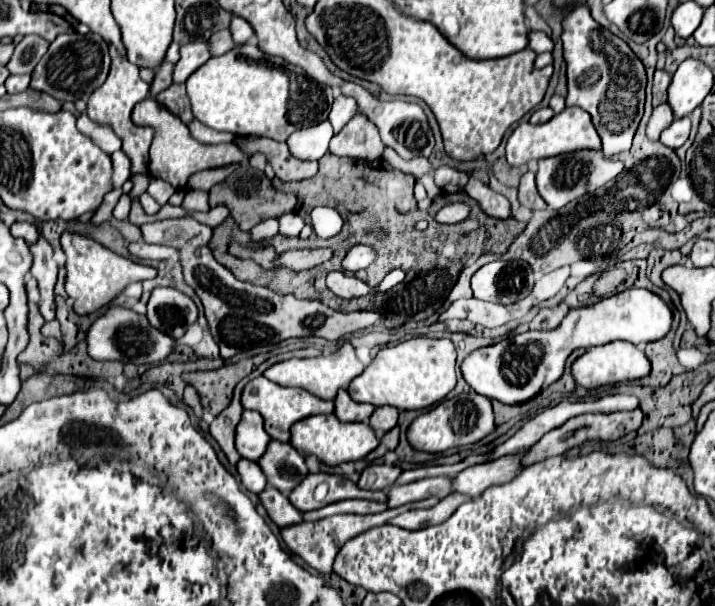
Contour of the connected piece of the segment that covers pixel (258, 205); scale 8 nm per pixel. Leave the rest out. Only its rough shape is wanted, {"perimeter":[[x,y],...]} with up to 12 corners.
{"perimeter":[[242,164],[210,190],[240,230],[294,212],[296,194],[274,190],[262,170]]}

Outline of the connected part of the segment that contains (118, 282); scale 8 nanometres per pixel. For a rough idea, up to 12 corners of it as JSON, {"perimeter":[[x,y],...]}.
{"perimeter":[[62,234],[66,292],[78,314],[114,300],[152,266]]}

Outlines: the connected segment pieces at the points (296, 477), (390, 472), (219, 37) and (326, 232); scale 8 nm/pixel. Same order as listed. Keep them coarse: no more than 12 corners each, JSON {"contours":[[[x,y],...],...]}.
{"contours":[[[270,442],[258,464],[286,496],[310,474],[290,444]],[[370,464],[358,486],[384,490],[402,474],[400,466]],[[230,30],[212,34],[212,56],[226,54],[234,46]],[[314,208],[312,226],[320,238],[342,230],[342,216],[332,208]]]}

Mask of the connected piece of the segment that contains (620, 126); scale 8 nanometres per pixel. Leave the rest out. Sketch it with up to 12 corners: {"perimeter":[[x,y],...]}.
{"perimeter":[[578,6],[562,22],[568,106],[630,150],[646,72]]}

